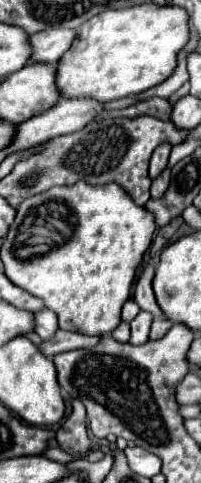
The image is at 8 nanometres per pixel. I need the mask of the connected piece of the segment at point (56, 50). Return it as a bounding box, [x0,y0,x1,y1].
[31,30,77,64]

